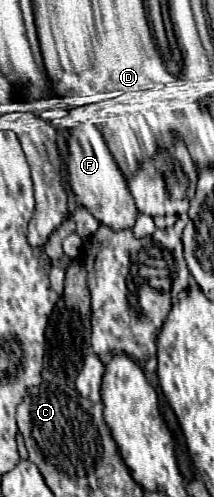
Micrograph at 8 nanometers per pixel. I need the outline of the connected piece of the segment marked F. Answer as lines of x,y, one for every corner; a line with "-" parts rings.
80,125
70,129
70,137
66,143
66,173
76,203
86,207
100,223
114,231
120,231
122,227
134,227
138,217
134,199
128,191
122,171
118,171
118,165
114,163
114,157
106,147
106,141
102,139
102,133
94,125

